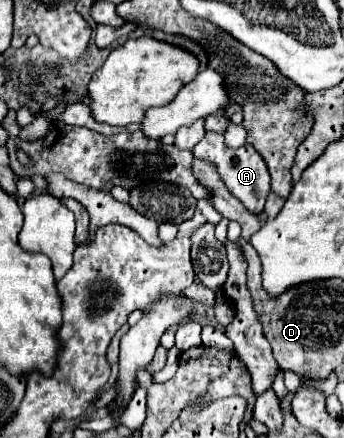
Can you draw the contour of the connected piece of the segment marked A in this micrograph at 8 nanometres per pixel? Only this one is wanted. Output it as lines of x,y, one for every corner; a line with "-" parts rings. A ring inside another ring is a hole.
205,133
205,137
193,147
193,155
199,159
213,161
217,165
217,171
225,183
225,187
247,207
249,213
259,215
263,211
263,205
267,201
267,195
271,191
271,177
267,171
267,165
263,163
263,157
255,151
251,145
243,145
239,149
231,149
223,143
223,135
219,133

